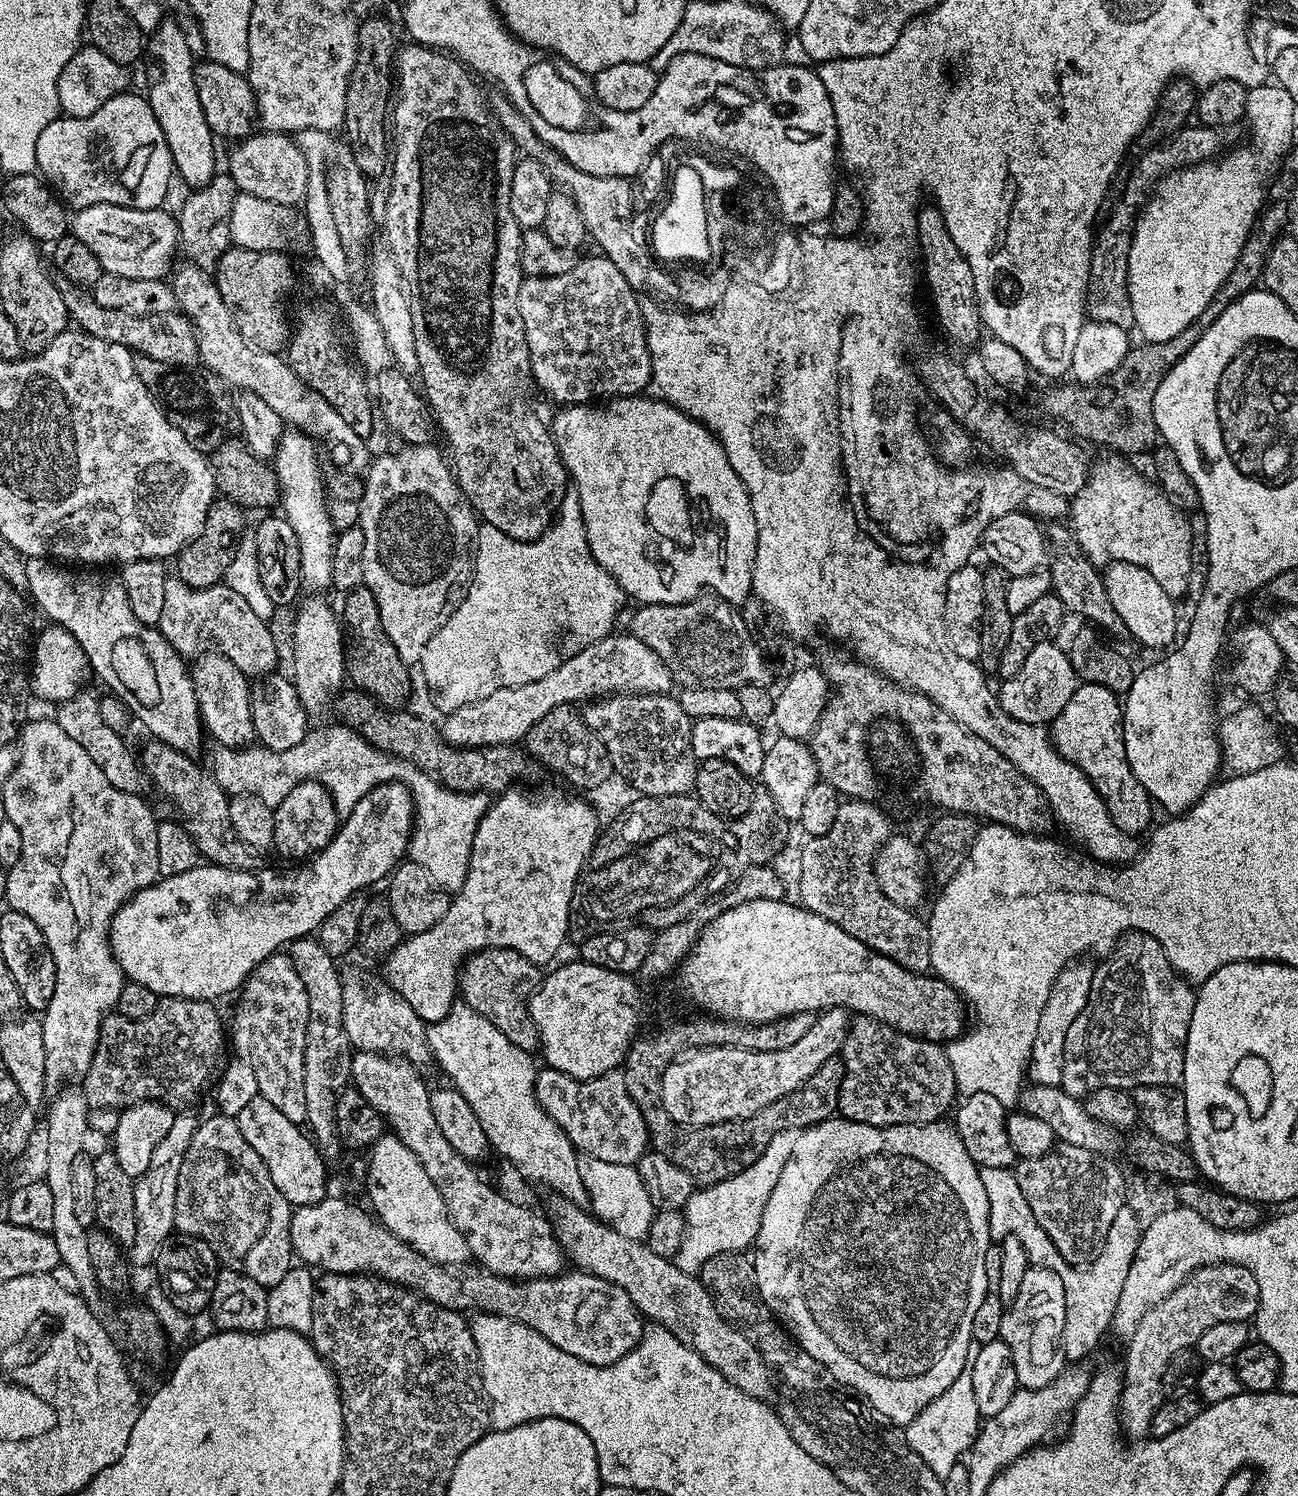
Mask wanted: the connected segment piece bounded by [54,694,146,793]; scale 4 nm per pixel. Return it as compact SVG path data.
M77 694L70 699L63 701L60 708L54 712L54 718L86 754L90 754L90 759L98 765L98 770L106 774L110 786L118 786L118 790L139 793L140 787L146 784L145 775L142 773L142 767L137 760L134 752L128 750L128 744L104 721L104 712L100 709L100 704L92 696Z

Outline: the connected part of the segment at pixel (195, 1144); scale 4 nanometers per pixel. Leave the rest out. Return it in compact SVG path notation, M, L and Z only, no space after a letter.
M213 1114L209 1120L201 1119L197 1123L186 1158L182 1158L174 1198L175 1231L179 1235L193 1236L206 1242L223 1267L246 1274L246 1278L254 1278L254 1282L269 1289L294 1266L292 1243L288 1238L288 1219L293 1211L293 1205L282 1198L282 1190L274 1186L274 1178L270 1178L270 1170L266 1170L266 1162L262 1162L254 1146L242 1138L242 1130L233 1117Z

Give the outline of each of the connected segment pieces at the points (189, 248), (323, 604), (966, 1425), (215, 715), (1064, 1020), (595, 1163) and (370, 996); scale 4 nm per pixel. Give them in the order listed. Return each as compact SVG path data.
M217 174L206 187L189 191L189 196L185 198L180 212L178 211L180 248L189 261L202 269L215 269L224 252L233 247L231 208L234 206L237 193L238 189L232 176Z
M308 594L308 597L305 595L299 601L300 610L292 624L292 672L290 671L290 679L298 690L298 698L312 718L322 715L327 708L329 711L334 697L346 684L345 629L338 619L337 609L335 612L322 597L316 595L320 594Z
M966 1367L962 1374L958 1374L958 1378L954 1378L954 1382L950 1382L941 1396L934 1398L934 1402L930 1402L930 1406L926 1406L918 1418L906 1425L903 1433L910 1450L914 1450L914 1454L918 1454L918 1458L922 1458L922 1462L926 1462L926 1466L930 1466L936 1476L943 1478L950 1473L955 1463L967 1457L968 1449L980 1433L981 1423L978 1401L974 1399L972 1370Z
M211 650L195 657L190 668L195 697L198 698L201 723L221 747L249 747L256 737L253 729L251 683L230 658Z
M1073 962L1067 964L1058 974L1054 986L1050 990L1050 998L1046 998L1046 1006L1042 1006L1042 1018L1038 1018L1038 1034L1034 1038L1034 1050L1030 1054L1027 1079L1032 1084L1042 1086L1057 1086L1062 1078L1062 1058L1066 1046L1066 1034L1070 1026L1082 1014L1086 1002L1090 998L1090 982L1094 971L1088 962Z
M581 1155L578 1170L582 1178L582 1186L586 1186L590 1211L597 1220L609 1224L618 1234L626 1234L626 1238L644 1240L650 1230L650 1222L654 1222L658 1211L652 1203L650 1194L646 1194L646 1186L642 1186L642 1178L638 1170L631 1164L618 1162L602 1162L602 1158Z
M383 979L343 981L342 1022L346 1026L348 1043L362 1052L383 1052L413 1062L428 1060L428 1034L425 1021Z

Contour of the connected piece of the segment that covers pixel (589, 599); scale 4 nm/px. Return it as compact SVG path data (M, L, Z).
M569 498L554 516L554 523L537 540L521 542L502 534L494 526L481 523L477 530L475 567L471 584L456 612L426 643L418 663L428 688L436 692L441 713L458 710L458 706L478 702L494 690L522 686L538 678L546 678L560 665L562 658L581 652L586 646L609 635L616 615L626 603L617 580L596 561L586 540L580 501Z

